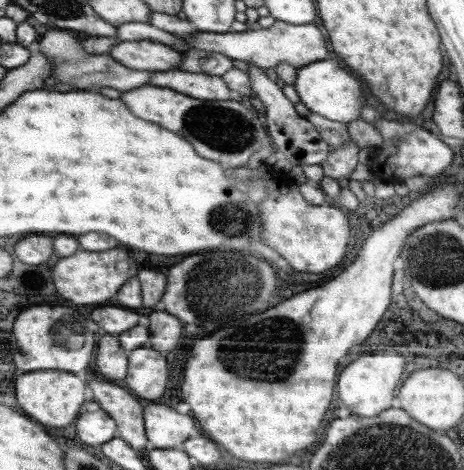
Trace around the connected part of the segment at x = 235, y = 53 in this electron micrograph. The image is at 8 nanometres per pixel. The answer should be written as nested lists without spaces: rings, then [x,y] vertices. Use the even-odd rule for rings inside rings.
[[[276,20],[272,26],[258,28],[258,30],[248,29],[243,32],[233,31],[232,33],[199,32],[192,35],[192,39],[188,39],[188,45],[196,47],[198,50],[222,53],[232,60],[245,61],[247,64],[254,63],[264,71],[268,68],[274,69],[280,63],[290,63],[290,65],[300,69],[308,63],[324,61],[330,57],[330,51],[326,49],[326,39],[322,37],[316,23],[292,25]]]

